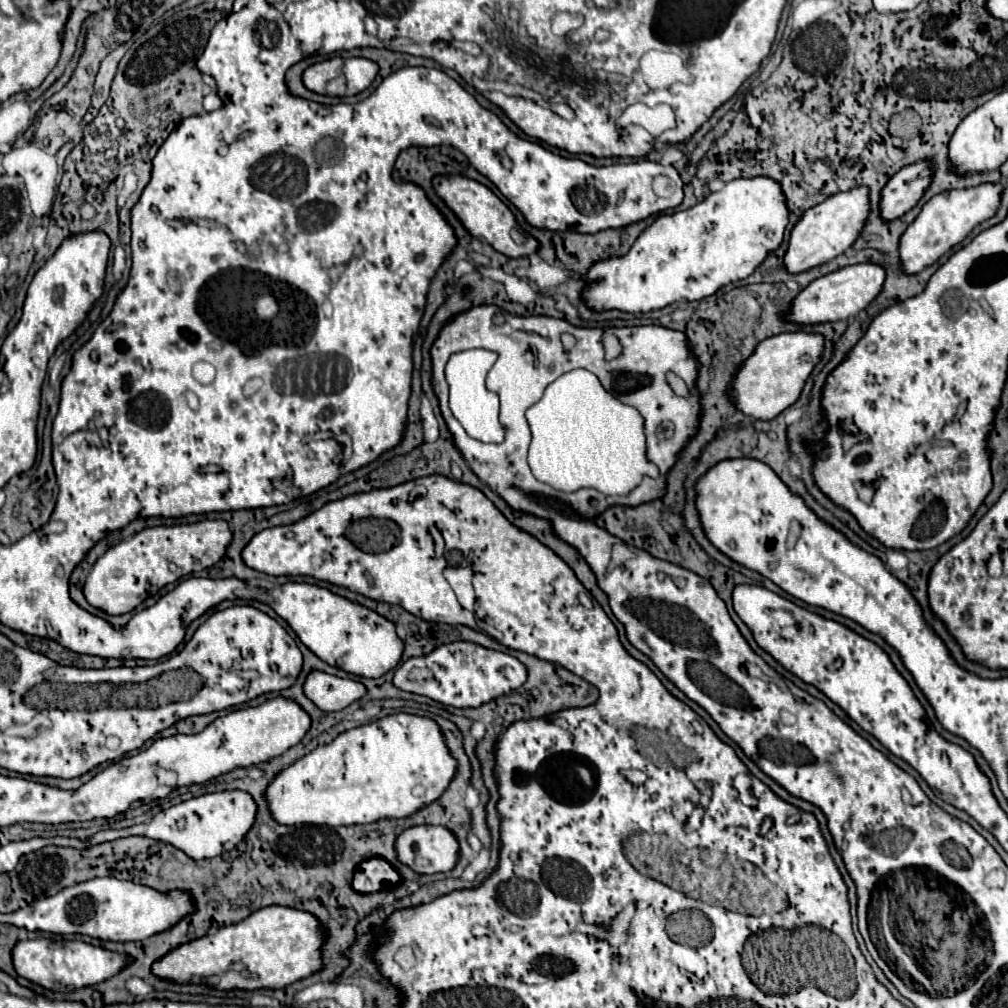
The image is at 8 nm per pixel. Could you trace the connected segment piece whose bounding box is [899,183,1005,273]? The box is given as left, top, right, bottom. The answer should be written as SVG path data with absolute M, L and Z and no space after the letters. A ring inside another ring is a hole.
M981 183L971 189L951 189L949 193L939 193L923 205L919 217L907 227L899 243L899 255L905 273L919 273L927 265L933 265L941 255L961 243L979 223L995 217L1001 205L1003 183Z

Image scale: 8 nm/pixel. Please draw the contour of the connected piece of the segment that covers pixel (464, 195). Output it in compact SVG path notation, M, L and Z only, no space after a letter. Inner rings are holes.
M435 177L433 185L435 185L437 195L453 209L453 213L461 219L461 223L467 227L467 231L481 241L487 241L495 251L499 251L507 257L513 257L513 259L531 257L533 253L539 251L539 241L523 232L522 243L513 241L511 231L518 229L515 215L489 187L485 187L473 179L467 179L467 177Z

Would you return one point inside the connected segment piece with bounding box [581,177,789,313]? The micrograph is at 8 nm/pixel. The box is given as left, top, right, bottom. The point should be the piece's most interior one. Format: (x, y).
(706, 256)

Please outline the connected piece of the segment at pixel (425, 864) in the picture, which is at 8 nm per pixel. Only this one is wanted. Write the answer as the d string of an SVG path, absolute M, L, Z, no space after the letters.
M417 825L403 831L395 843L401 863L417 873L449 873L459 863L455 833L437 825Z

